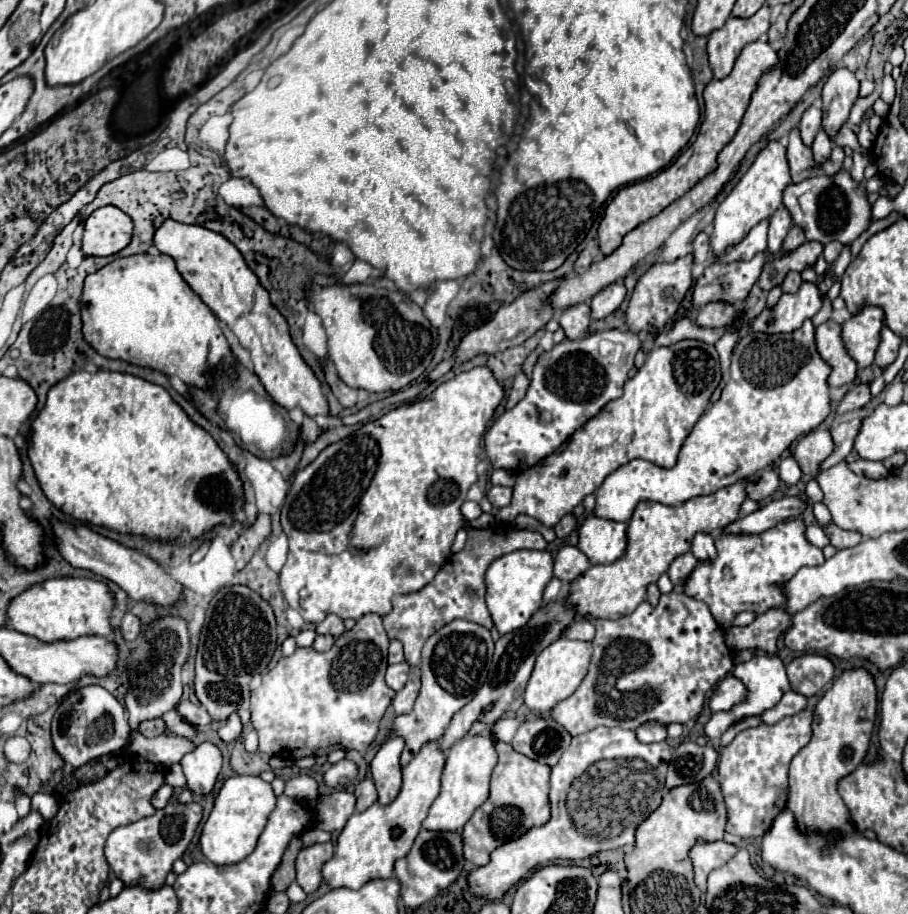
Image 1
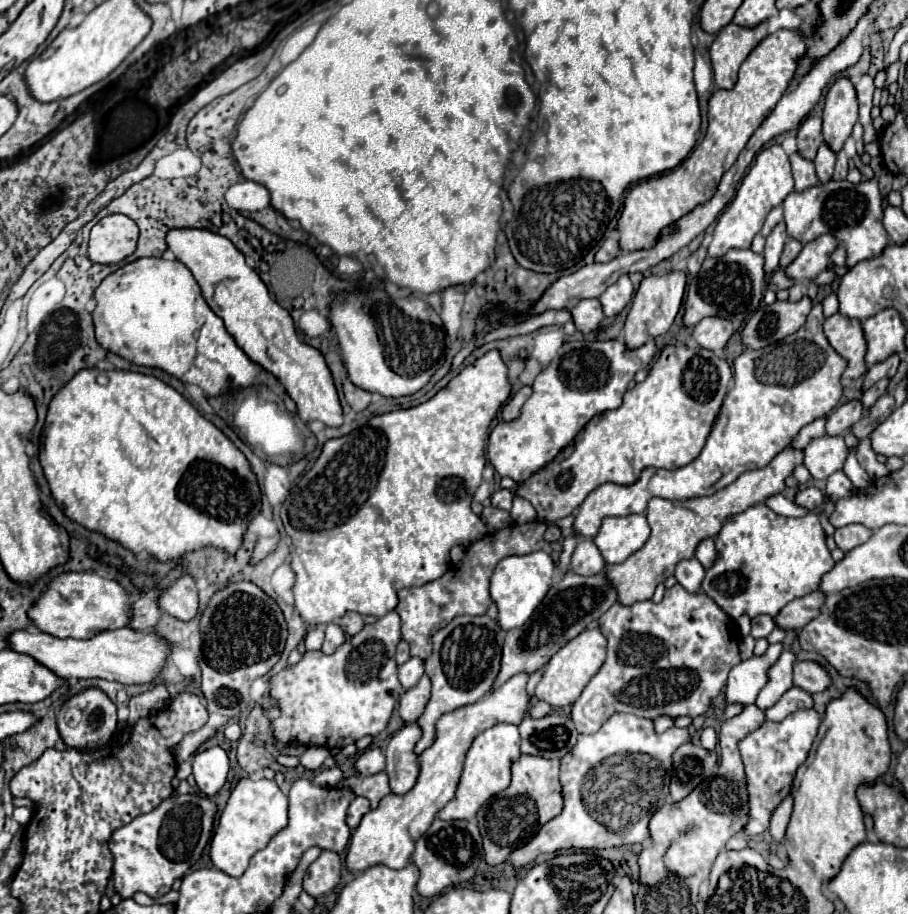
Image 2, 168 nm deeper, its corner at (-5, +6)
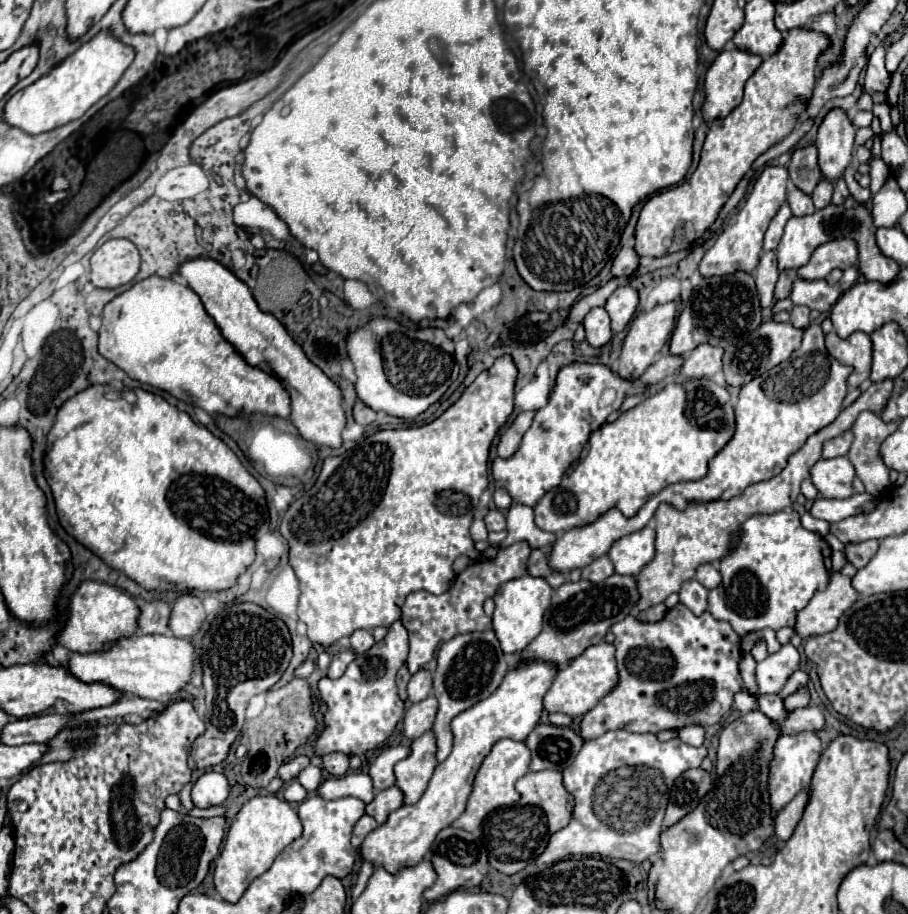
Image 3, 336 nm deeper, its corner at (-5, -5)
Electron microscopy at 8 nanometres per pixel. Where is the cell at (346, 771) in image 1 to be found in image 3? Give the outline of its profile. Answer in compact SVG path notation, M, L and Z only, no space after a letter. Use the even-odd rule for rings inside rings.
M390 746L378 754L378 758L370 766L370 776L374 780L374 790L386 790L396 784L394 764L404 760L410 754L410 746Z

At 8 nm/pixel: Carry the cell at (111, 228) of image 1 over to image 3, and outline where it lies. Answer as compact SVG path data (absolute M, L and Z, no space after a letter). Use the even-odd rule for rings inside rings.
M108 240L92 254L90 282L96 288L120 288L134 280L140 268L138 248L128 240Z

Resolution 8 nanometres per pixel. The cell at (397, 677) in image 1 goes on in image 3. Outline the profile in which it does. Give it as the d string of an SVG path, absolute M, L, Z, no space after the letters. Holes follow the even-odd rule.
M418 670L408 684L408 698L412 702L424 700L432 690L432 674L428 670Z

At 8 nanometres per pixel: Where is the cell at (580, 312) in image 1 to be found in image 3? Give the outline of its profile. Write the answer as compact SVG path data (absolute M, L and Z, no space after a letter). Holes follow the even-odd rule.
M592 308L584 318L586 328L586 340L594 348L602 348L610 342L612 330L610 330L610 316L604 308Z

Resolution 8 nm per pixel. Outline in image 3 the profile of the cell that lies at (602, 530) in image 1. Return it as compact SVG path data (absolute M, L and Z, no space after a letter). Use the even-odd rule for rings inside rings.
M644 526L642 530L620 538L608 552L614 570L618 574L636 576L656 554L654 540L656 540L656 532L650 526Z

